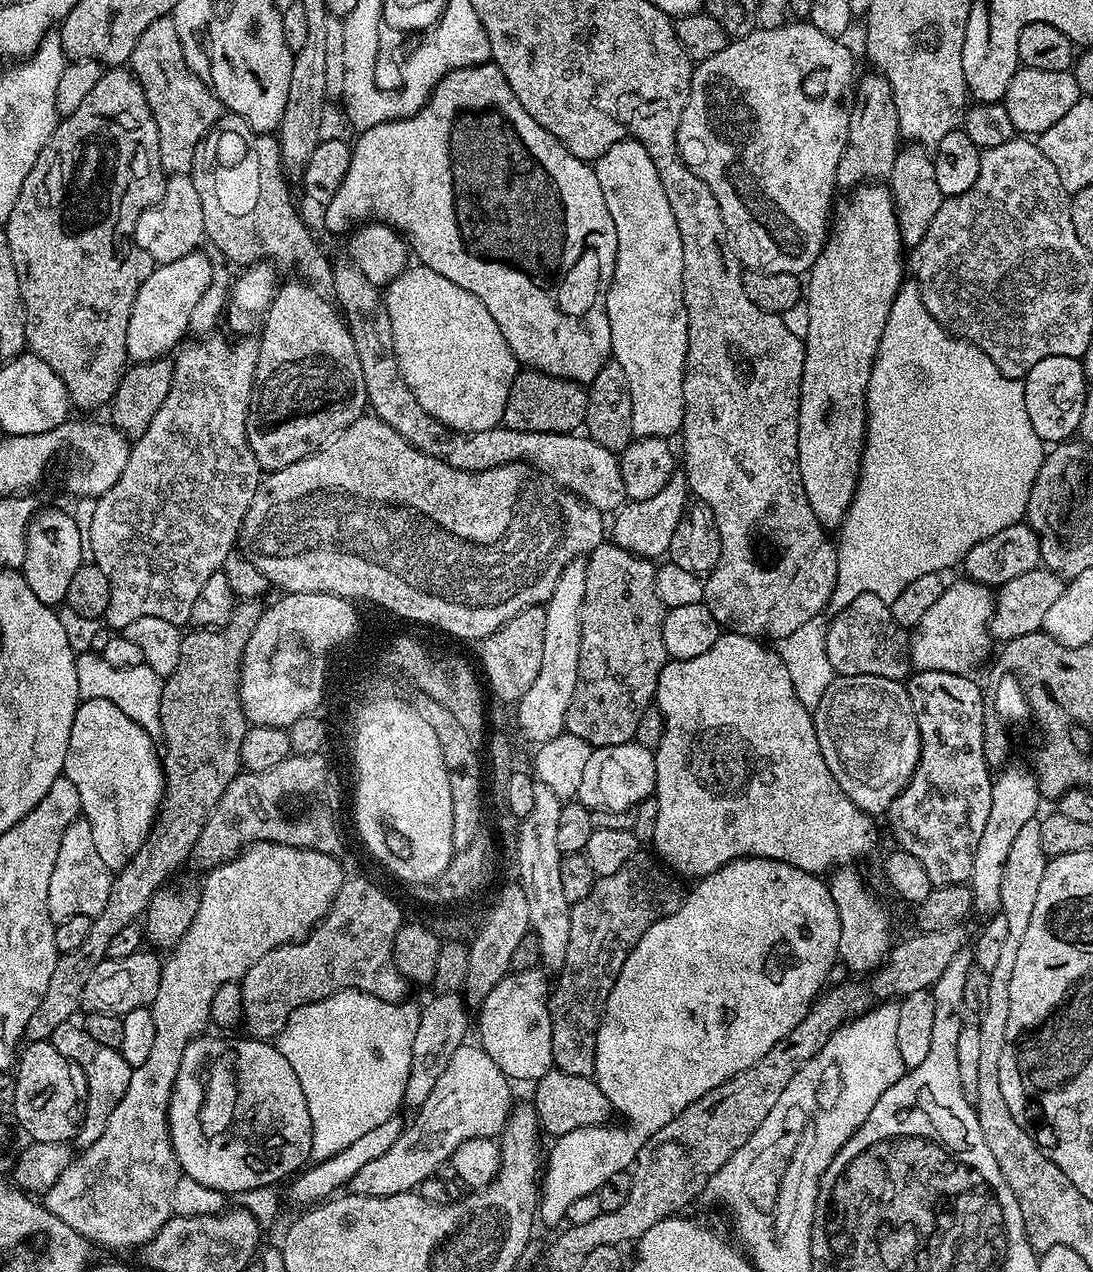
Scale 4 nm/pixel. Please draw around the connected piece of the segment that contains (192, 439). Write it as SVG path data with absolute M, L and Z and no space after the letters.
M192 338L175 349L172 388L166 394L158 412L154 414L153 421L142 436L131 445L132 453L126 462L126 470L122 470L122 478L118 478L118 482L110 486L108 493L95 501L96 509L93 522L86 533L86 544L90 549L91 563L97 564L102 574L106 574L106 582L110 582L110 606L106 606L106 614L102 620L103 623L108 623L112 630L122 630L138 618L166 618L166 622L171 624L187 625L192 619L194 602L198 598L198 593L202 591L202 585L210 579L210 574L221 571L225 562L233 555L238 544L240 527L246 518L246 510L250 510L250 502L254 502L254 494L260 485L262 469L254 458L254 450L250 450L248 441L248 408L252 404L258 344L252 338L237 339L240 341L232 345L228 345L224 340L214 339Z

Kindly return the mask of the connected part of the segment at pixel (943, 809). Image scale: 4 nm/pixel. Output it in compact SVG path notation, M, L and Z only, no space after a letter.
M916 670L906 680L908 696L912 699L912 709L916 712L916 721L918 722L918 730L920 731L920 757L918 758L918 766L914 770L914 774L910 778L908 785L901 790L898 798L894 798L894 802L890 802L886 819L888 819L888 828L892 831L893 838L897 840L895 843L902 850L906 850L906 854L914 854L914 858L918 858L918 862L925 868L930 882L937 888L950 886L951 884L968 884L971 881L972 871L974 870L974 853L978 850L978 842L982 838L982 829L986 827L986 818L990 818L990 798L992 797L992 781L994 776L988 767L986 758L983 757L986 696L984 700L979 686L971 680L972 678L971 675L958 672L939 672L938 670L921 672Z

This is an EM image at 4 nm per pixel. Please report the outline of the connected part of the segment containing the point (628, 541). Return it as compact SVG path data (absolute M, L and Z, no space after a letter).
M676 471L654 494L654 498L645 500L628 500L624 507L615 513L614 519L610 524L611 543L630 550L635 556L646 556L657 558L664 556L670 546L670 538L674 538L674 530L678 530L678 522L684 517L684 513L690 503L690 489L688 480L684 477L683 471Z

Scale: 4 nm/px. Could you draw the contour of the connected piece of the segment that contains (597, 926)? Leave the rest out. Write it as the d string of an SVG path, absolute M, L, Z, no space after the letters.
M637 854L622 870L599 877L590 894L572 905L564 968L555 977L548 998L550 1060L557 1072L595 1077L600 1020L626 958L654 922L682 906L686 892L680 889L681 881L659 859L649 856Z

